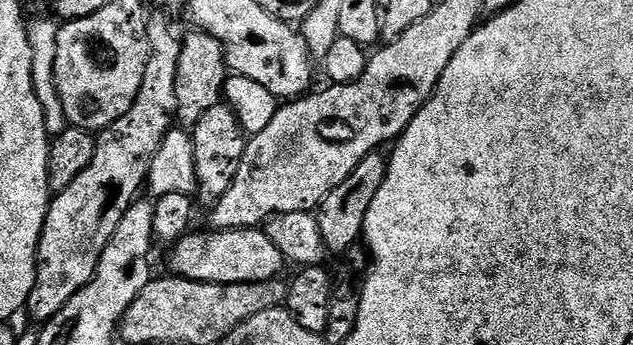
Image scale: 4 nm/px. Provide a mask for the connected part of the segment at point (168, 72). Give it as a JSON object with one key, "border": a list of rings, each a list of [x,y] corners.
{"border":[[[150,19],[148,21],[147,70],[143,70],[143,86],[139,86],[139,94],[135,98],[131,110],[127,110],[127,114],[123,114],[123,118],[116,120],[111,127],[96,137],[95,154],[91,158],[87,170],[83,170],[83,174],[79,174],[79,178],[75,178],[75,182],[71,182],[71,186],[67,186],[67,190],[56,193],[49,201],[47,218],[43,222],[43,230],[37,247],[35,286],[31,290],[27,305],[27,313],[29,312],[30,318],[37,323],[37,326],[43,326],[48,320],[55,318],[55,314],[59,314],[59,310],[63,310],[63,306],[67,306],[67,302],[71,302],[71,298],[75,298],[75,294],[79,294],[79,290],[83,290],[83,286],[87,286],[87,282],[91,282],[91,278],[97,273],[99,258],[103,254],[107,242],[111,242],[111,234],[115,234],[115,226],[119,226],[119,222],[123,222],[123,214],[127,214],[133,201],[138,199],[140,192],[137,191],[140,188],[142,191],[143,185],[148,181],[149,167],[163,138],[169,129],[174,127],[177,110],[175,70],[179,70],[181,40],[169,29],[168,22],[170,23],[170,21],[165,20]]]}

